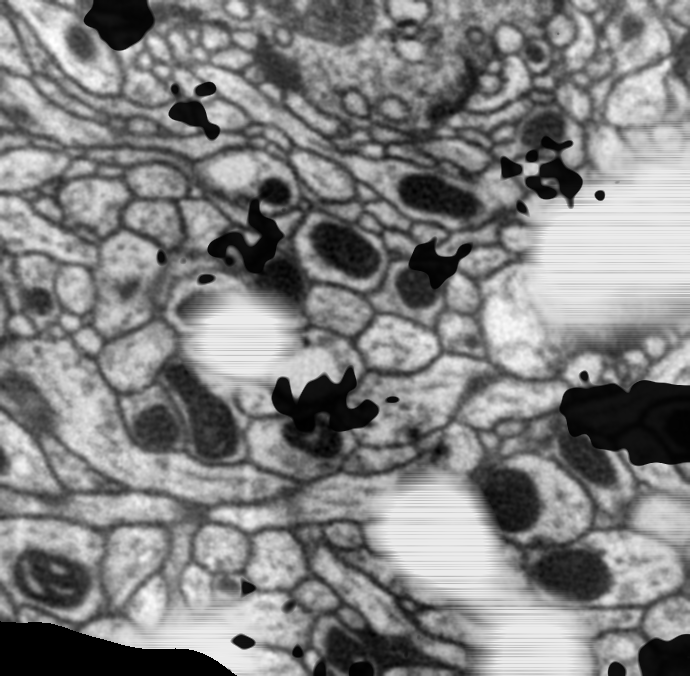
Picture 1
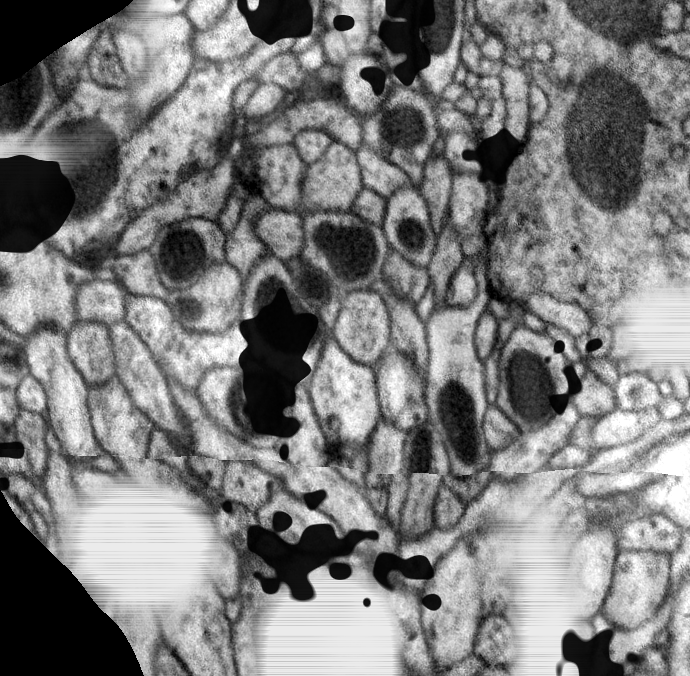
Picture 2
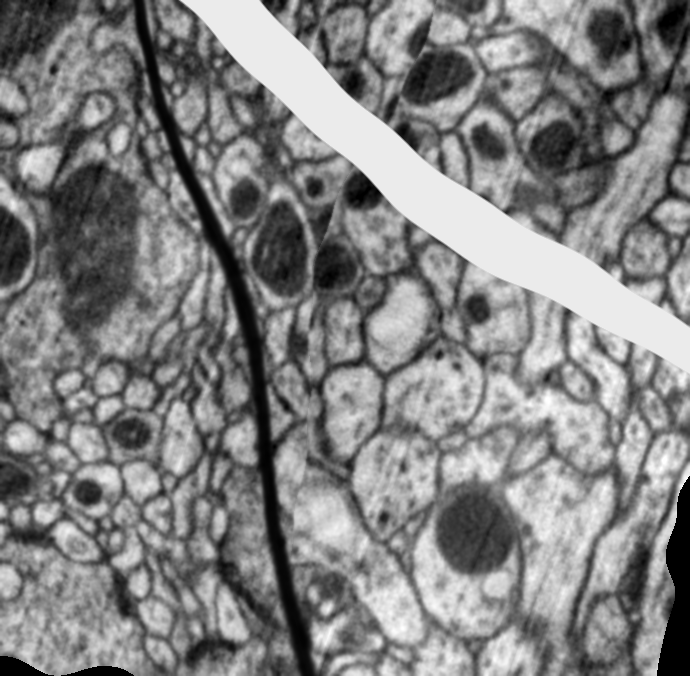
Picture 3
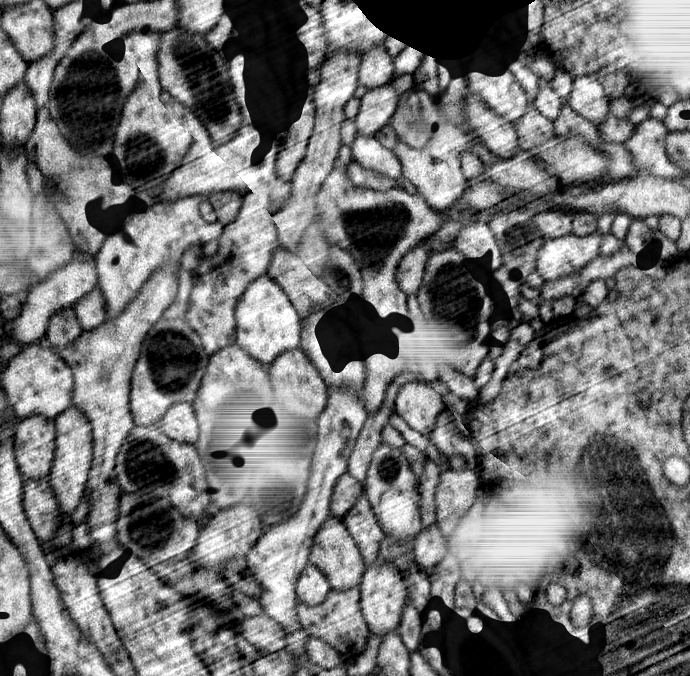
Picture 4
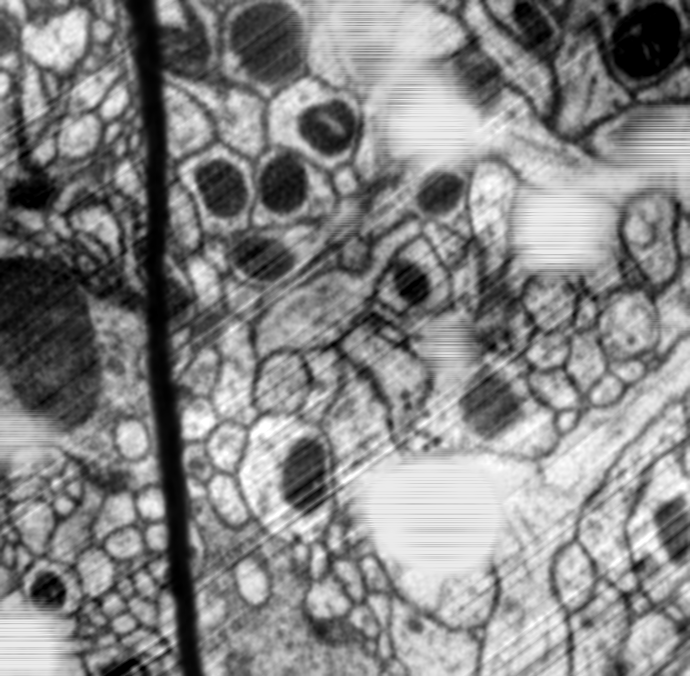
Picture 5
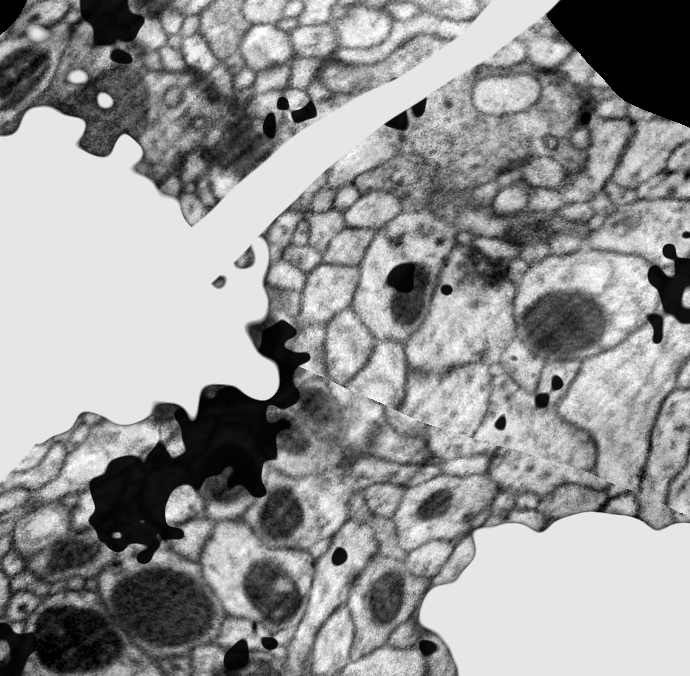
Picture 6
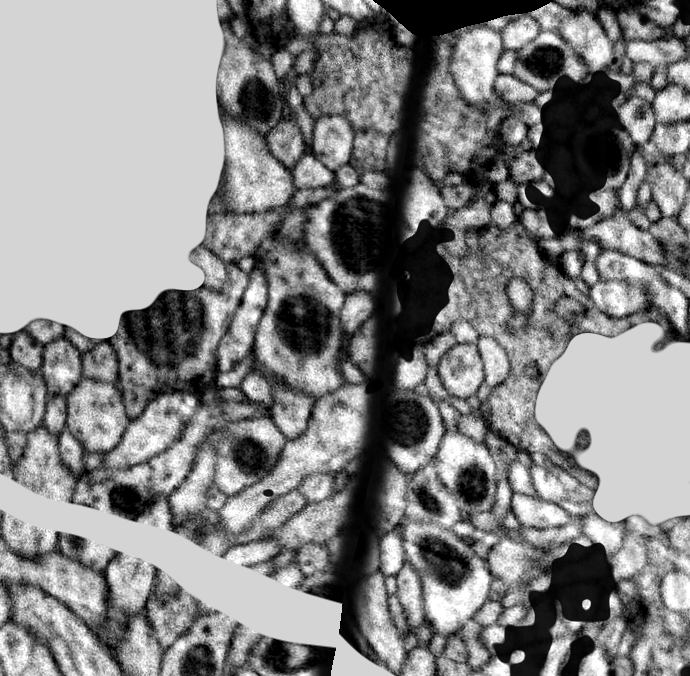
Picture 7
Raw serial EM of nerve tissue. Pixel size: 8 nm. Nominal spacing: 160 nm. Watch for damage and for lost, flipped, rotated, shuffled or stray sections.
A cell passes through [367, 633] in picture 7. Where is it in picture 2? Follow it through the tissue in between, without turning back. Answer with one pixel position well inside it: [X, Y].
[330, 183]

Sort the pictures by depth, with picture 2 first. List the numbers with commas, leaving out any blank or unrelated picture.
2, 4, 1, 3, 6, 5, 7

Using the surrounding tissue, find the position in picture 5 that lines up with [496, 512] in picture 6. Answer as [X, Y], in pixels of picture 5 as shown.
[480, 327]

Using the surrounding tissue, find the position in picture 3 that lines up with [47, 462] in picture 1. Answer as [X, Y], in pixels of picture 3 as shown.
[616, 40]

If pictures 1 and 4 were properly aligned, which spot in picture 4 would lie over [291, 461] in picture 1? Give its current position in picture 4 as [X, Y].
[138, 385]

